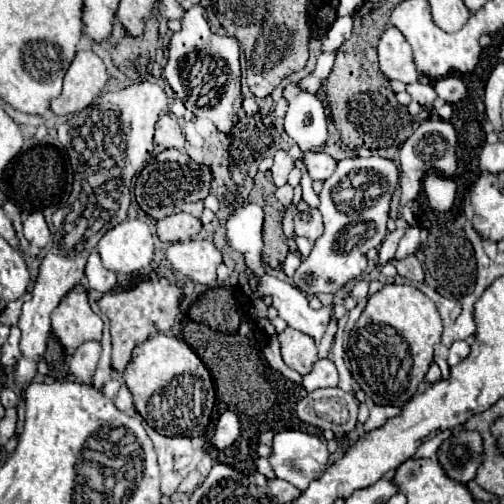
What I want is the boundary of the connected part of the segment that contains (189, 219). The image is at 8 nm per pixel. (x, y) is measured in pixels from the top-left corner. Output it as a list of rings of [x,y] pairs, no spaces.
[[[172,214],[166,216],[162,220],[156,222],[158,228],[158,236],[164,242],[182,242],[182,240],[190,240],[192,236],[196,236],[202,230],[202,222],[190,214]]]

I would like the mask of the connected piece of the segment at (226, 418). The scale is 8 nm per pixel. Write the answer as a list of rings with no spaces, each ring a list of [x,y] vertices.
[[[232,410],[222,412],[214,430],[214,446],[230,446],[240,436],[240,422]]]

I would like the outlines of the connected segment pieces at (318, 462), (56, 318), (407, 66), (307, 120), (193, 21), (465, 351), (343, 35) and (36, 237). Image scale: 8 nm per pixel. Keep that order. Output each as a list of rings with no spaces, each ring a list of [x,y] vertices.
[[[284,430],[284,432],[278,432],[274,436],[270,448],[272,448],[272,452],[268,456],[268,462],[270,462],[276,478],[290,482],[292,486],[296,486],[302,492],[308,488],[308,484],[312,480],[322,476],[322,472],[328,466],[330,454],[326,450],[326,444],[320,438],[316,438],[314,434],[306,434],[306,432],[300,432],[300,430]]]
[[[72,288],[52,312],[52,330],[68,354],[86,340],[100,340],[102,320],[92,312],[88,288]]]
[[[388,28],[378,44],[380,70],[388,80],[400,80],[404,84],[418,80],[418,70],[414,68],[412,48],[398,28]]]
[[[296,82],[286,84],[284,100],[288,102],[284,114],[286,134],[302,148],[316,150],[328,138],[328,114],[316,94],[304,92]]]
[[[200,6],[190,8],[182,18],[182,28],[172,34],[168,44],[168,58],[164,64],[164,78],[184,106],[198,114],[206,114],[216,128],[228,134],[234,126],[240,100],[240,48],[234,36],[214,34],[204,18]]]
[[[454,342],[450,346],[450,356],[448,356],[448,364],[450,366],[456,366],[460,360],[464,360],[466,356],[470,354],[470,344],[468,342]]]
[[[346,16],[346,18],[338,18],[326,32],[324,40],[322,40],[322,52],[336,52],[344,40],[350,38],[350,32],[352,32],[352,18]]]
[[[34,212],[24,220],[24,236],[32,246],[44,248],[50,242],[50,230],[42,212]]]

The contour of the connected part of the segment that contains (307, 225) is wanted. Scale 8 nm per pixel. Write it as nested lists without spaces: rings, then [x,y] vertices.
[[[300,202],[296,210],[298,210],[296,216],[294,216],[294,232],[296,232],[296,236],[304,236],[308,240],[320,238],[324,226],[322,226],[322,216],[320,216],[318,208],[310,208],[308,204]]]

